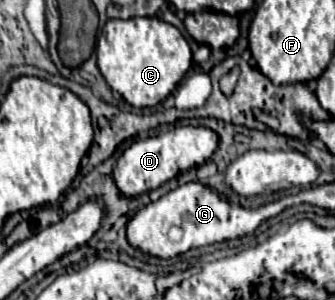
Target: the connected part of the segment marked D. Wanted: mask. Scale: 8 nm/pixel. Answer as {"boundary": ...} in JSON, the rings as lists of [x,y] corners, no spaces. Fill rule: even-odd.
{"boundary":[[[175,126],[166,134],[159,133],[152,138],[138,140],[118,158],[114,168],[114,184],[118,184],[118,192],[122,192],[122,196],[140,196],[142,192],[150,192],[178,174],[202,166],[212,158],[218,142],[218,134],[204,126]]]}

